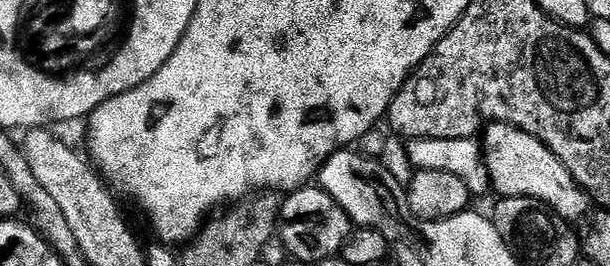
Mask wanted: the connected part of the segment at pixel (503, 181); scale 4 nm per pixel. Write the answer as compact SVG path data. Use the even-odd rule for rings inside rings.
M491 123L482 134L481 148L487 162L490 188L496 189L499 197L532 197L543 201L568 223L581 220L587 208L592 208L589 194L573 179L565 163L561 163L561 159L557 159L557 155L533 135L512 125Z

